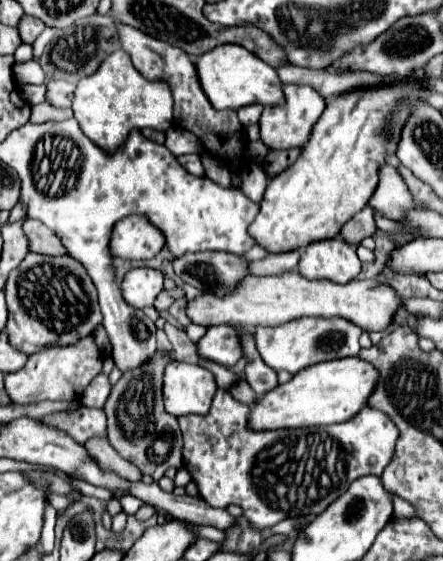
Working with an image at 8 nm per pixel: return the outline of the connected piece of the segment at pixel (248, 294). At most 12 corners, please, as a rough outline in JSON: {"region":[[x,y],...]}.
{"region":[[245,277],[189,301],[195,325],[343,317],[383,331],[401,297],[379,281]]}

